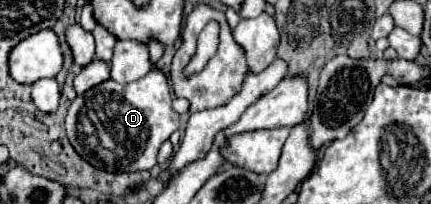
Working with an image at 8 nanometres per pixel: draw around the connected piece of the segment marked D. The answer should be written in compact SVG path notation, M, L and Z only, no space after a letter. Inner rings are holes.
M151 71L139 81L133 83L117 83L117 81L105 81L103 85L97 85L95 89L89 89L83 95L77 95L77 99L71 103L67 117L65 117L65 129L67 137L73 145L73 149L93 167L103 171L145 171L151 169L157 163L157 151L161 143L169 139L173 131L179 129L179 115L171 109L171 85L163 71Z

